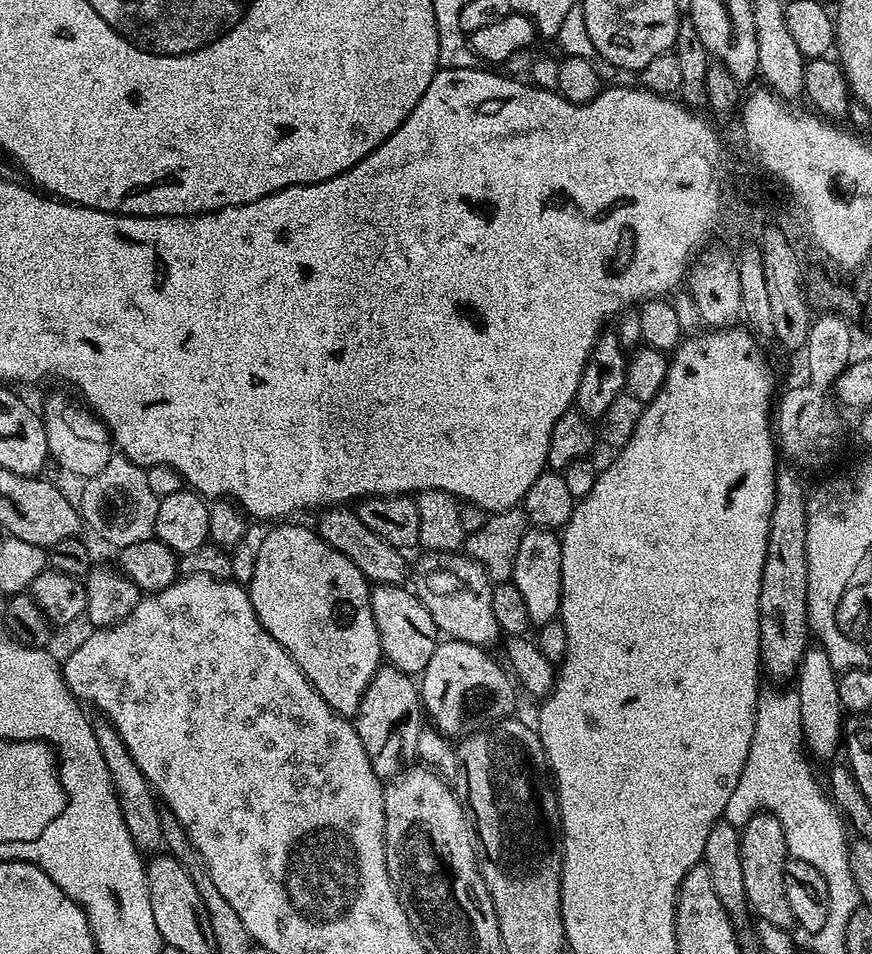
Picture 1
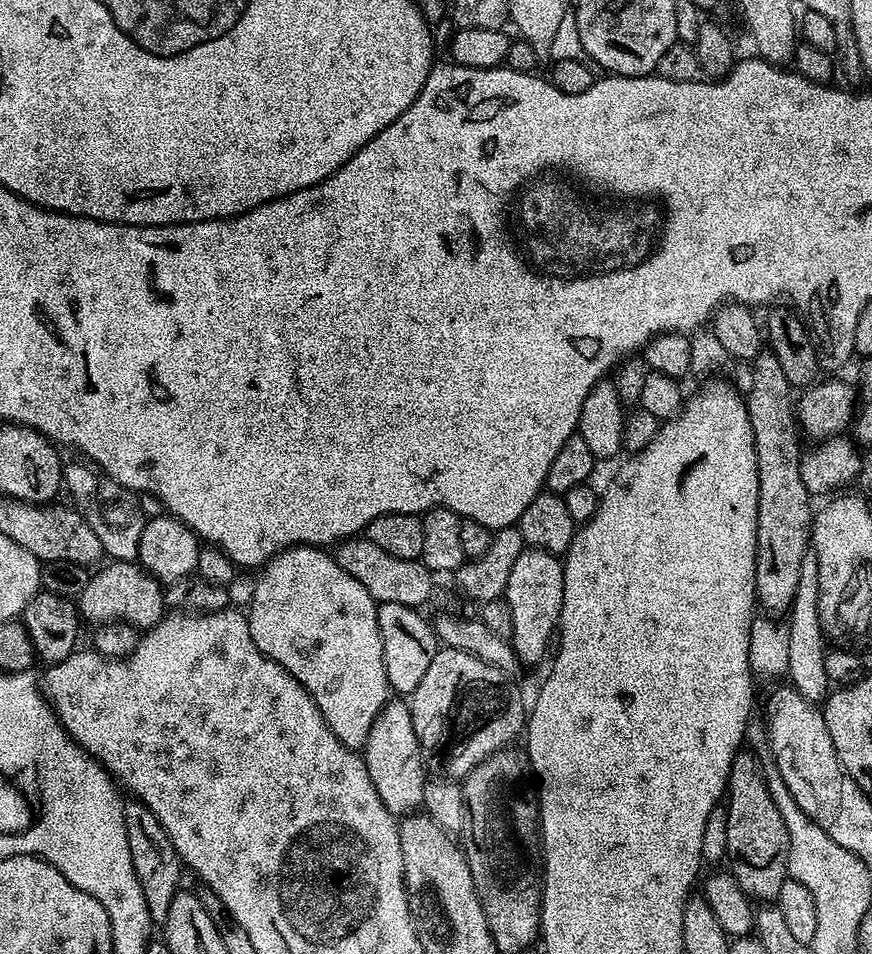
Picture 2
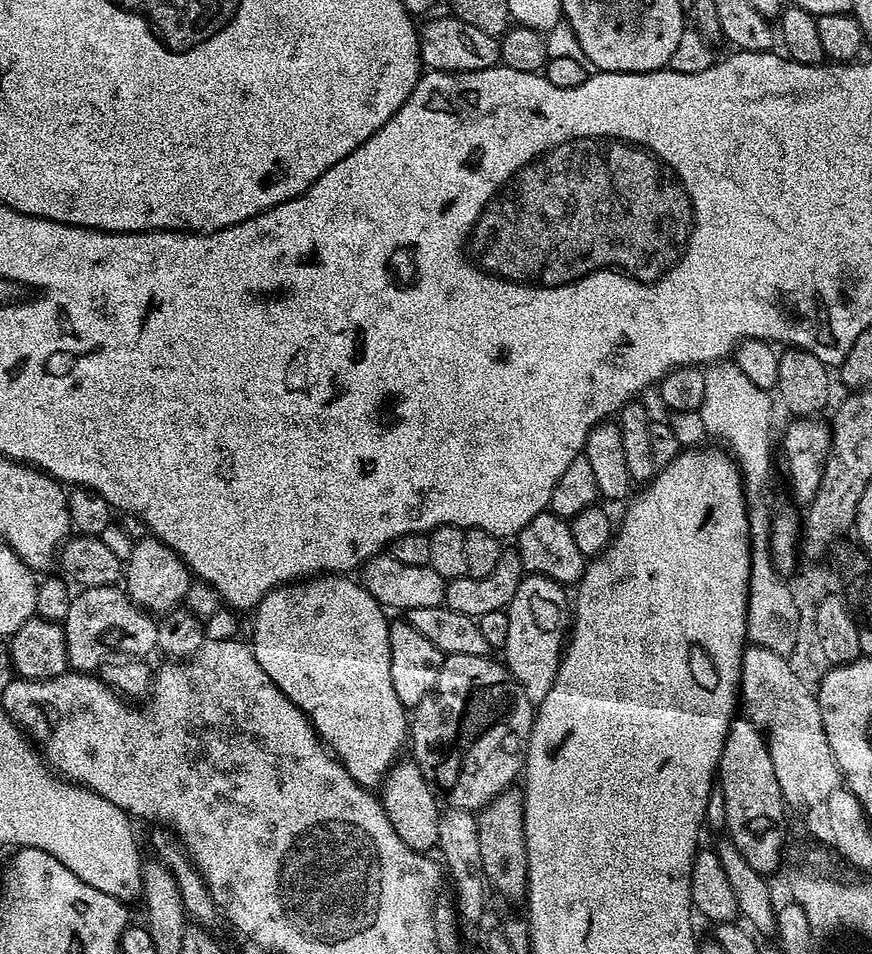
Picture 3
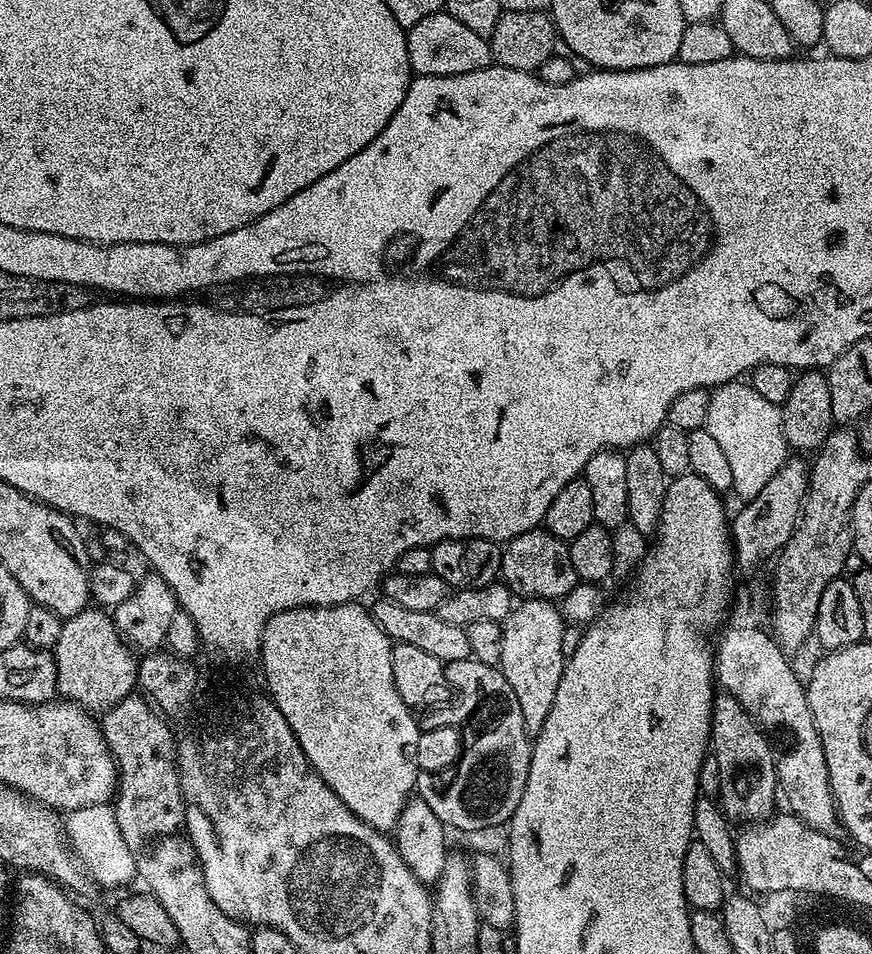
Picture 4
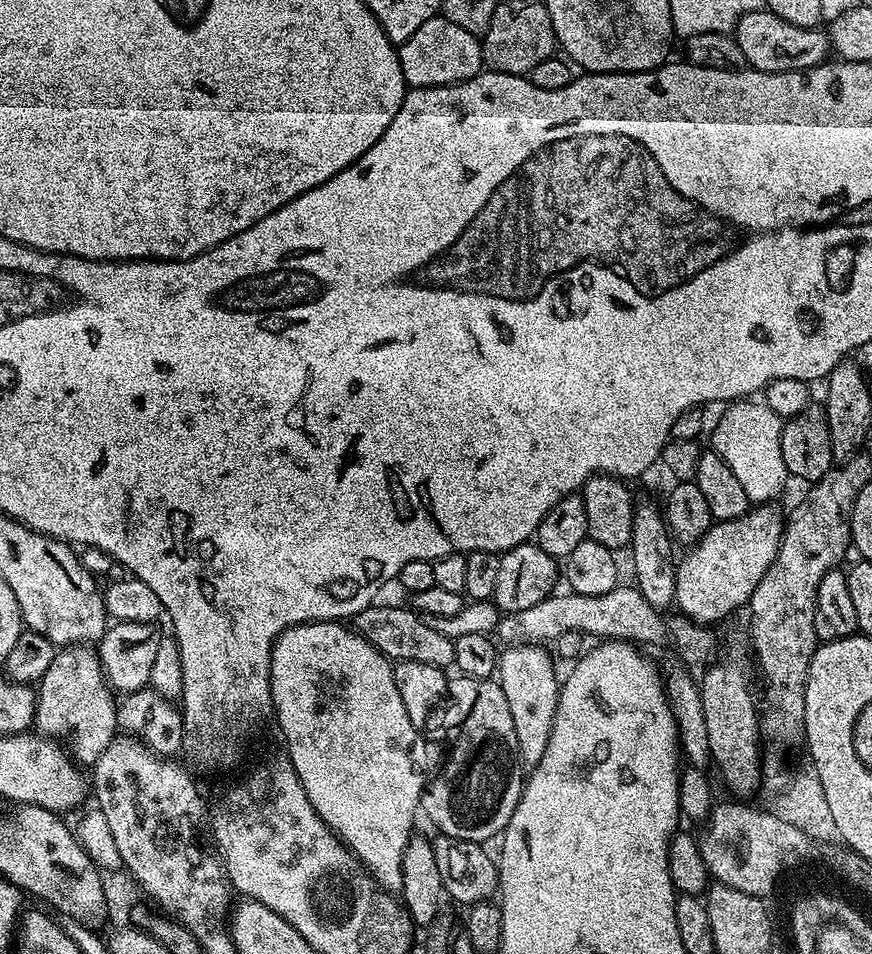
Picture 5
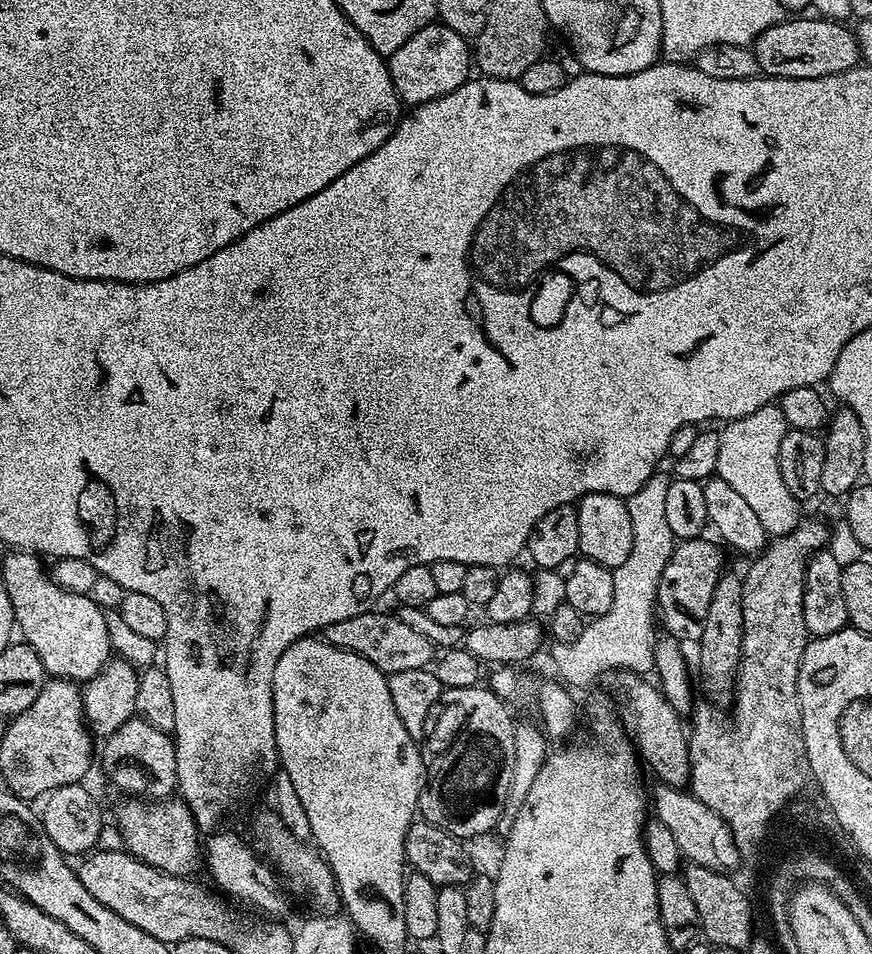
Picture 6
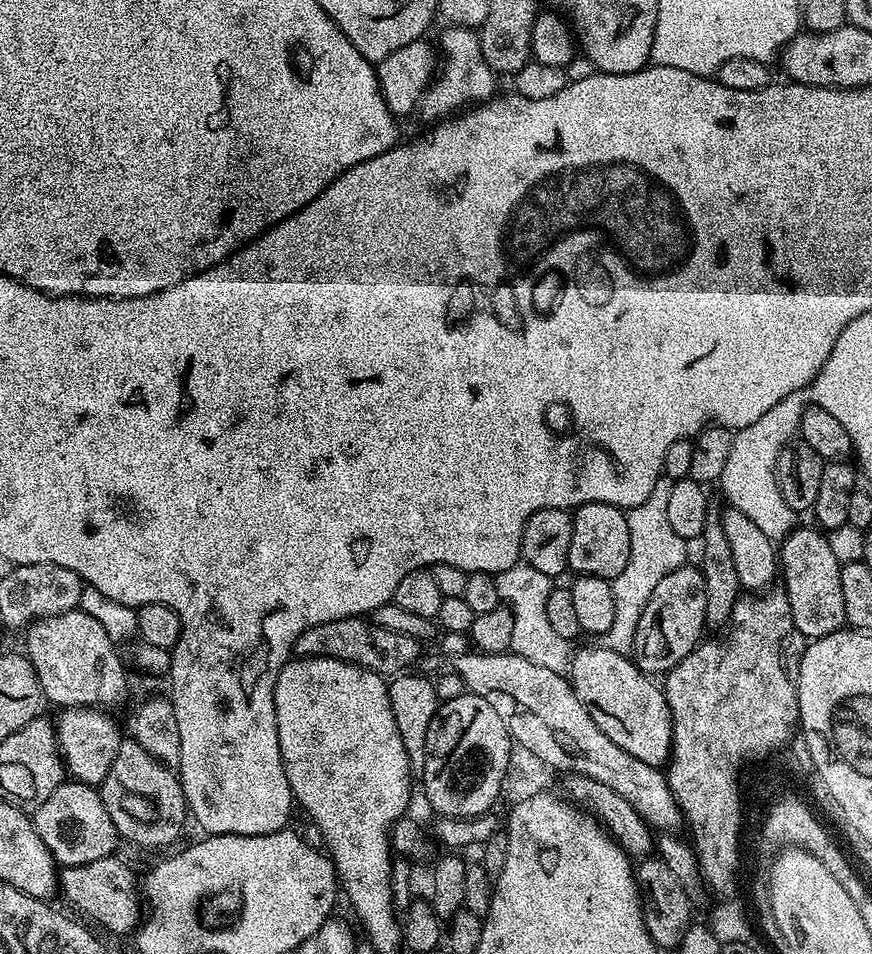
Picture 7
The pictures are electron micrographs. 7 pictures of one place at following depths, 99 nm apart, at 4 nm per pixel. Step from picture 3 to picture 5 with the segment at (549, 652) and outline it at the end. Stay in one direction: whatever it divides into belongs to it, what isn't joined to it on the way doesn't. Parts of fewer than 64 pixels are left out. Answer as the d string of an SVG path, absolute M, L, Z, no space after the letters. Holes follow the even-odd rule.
M508 646L498 656L498 683L502 694L506 694L510 714L514 717L514 734L518 734L520 763L528 770L542 762L542 754L546 754L546 742L550 742L550 730L554 726L554 714L558 710L561 681L558 676L556 680L556 668L552 665L552 656L548 650L544 646Z

